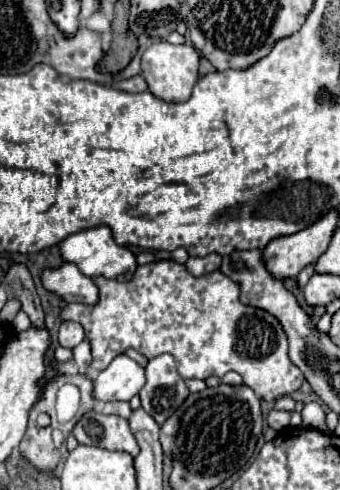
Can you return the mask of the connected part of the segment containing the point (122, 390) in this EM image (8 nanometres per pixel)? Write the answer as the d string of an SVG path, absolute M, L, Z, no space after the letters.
M120 354L94 380L94 398L102 402L130 400L142 390L144 382L144 368L136 360Z

